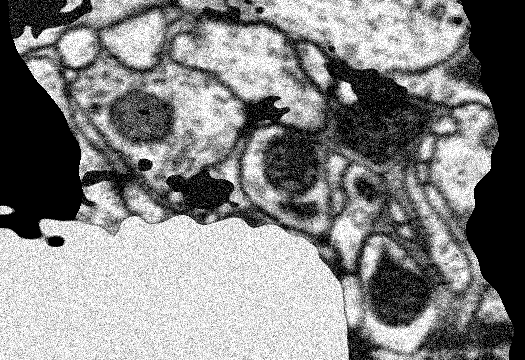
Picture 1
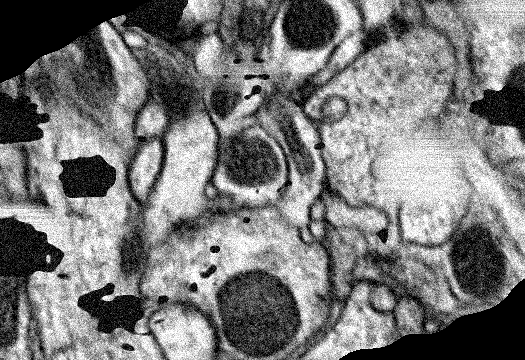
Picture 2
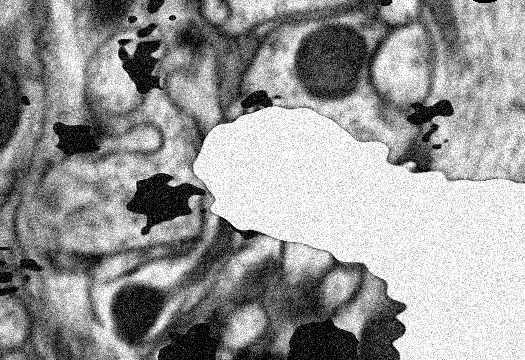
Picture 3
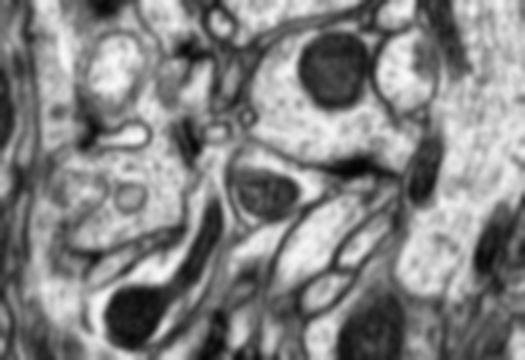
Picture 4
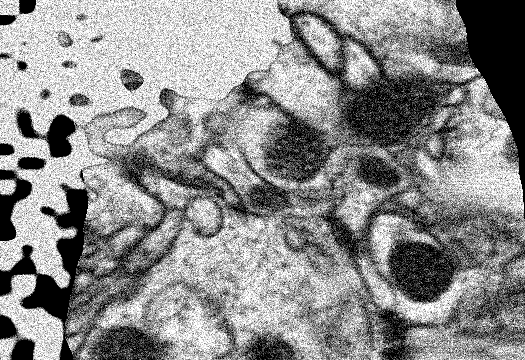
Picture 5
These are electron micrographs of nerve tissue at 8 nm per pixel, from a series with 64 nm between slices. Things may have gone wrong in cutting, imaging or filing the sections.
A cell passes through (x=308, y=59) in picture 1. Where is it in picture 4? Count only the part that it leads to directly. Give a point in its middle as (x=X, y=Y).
(x=365, y=238)

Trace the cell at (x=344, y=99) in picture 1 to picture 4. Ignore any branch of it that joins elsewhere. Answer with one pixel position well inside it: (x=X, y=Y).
(x=317, y=297)

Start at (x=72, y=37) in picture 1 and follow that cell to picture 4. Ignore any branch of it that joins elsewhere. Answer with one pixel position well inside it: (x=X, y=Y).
(x=393, y=17)

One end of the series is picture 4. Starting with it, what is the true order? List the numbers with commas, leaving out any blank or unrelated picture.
4, 3, 2, 5, 1

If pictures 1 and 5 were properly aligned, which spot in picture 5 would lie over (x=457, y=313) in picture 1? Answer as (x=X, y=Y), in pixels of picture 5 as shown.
(x=485, y=283)

